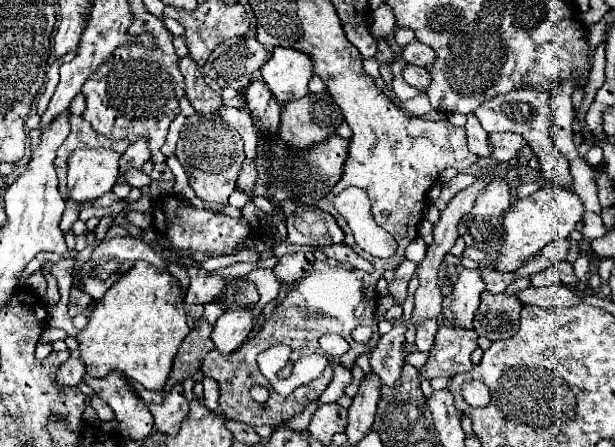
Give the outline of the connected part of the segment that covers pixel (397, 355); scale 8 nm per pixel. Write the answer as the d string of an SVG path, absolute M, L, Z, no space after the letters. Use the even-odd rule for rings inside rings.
M398 319L394 329L380 337L376 349L370 355L372 371L388 387L392 387L400 379L400 369L402 369L404 359L406 359L406 355L402 351L404 343L406 343L404 331L406 331L406 327L404 327L402 319Z

